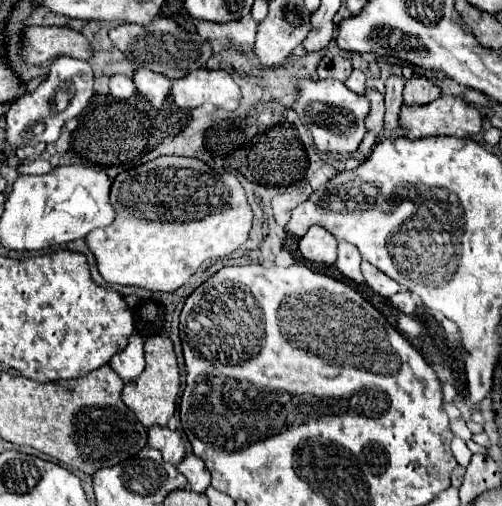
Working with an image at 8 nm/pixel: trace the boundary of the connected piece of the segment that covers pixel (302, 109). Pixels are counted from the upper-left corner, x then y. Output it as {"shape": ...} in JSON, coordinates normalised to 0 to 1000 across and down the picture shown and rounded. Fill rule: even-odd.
{"shape":[[[594,158],[598,194],[590,202],[590,221],[602,245],[622,261],[625,285],[637,300],[705,304],[729,265],[725,237],[737,221],[737,202],[729,190],[697,182],[681,162],[669,158]]]}

